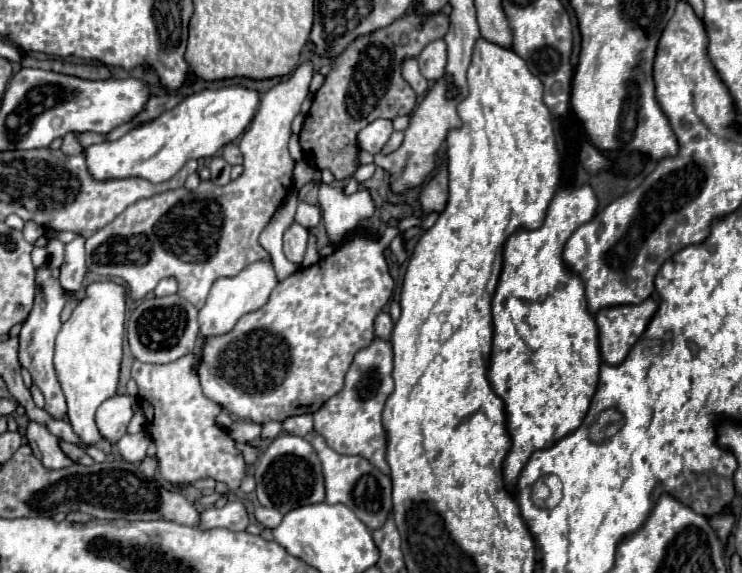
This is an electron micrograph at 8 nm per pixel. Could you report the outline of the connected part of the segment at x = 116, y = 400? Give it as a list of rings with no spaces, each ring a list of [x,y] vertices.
[[[113,395],[105,399],[97,409],[97,427],[101,435],[115,443],[127,433],[127,423],[133,417],[133,407],[137,399],[133,395]]]

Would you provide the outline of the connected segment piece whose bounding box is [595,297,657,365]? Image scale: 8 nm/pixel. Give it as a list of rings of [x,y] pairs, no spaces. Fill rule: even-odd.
[[[649,297],[639,305],[615,305],[597,311],[601,357],[609,365],[619,365],[649,325],[657,303]]]

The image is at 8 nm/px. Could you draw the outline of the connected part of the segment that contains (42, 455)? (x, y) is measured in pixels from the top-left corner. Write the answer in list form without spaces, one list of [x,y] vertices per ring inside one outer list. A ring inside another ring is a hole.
[[[29,421],[27,441],[29,441],[29,447],[33,449],[33,455],[37,455],[37,459],[49,469],[61,469],[61,467],[67,467],[73,463],[61,451],[59,439],[55,435],[51,435],[45,425],[41,425],[37,421]]]

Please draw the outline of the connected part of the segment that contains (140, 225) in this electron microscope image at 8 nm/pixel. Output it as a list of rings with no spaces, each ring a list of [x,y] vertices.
[[[307,61],[297,67],[291,75],[283,77],[271,91],[265,93],[261,105],[243,133],[239,141],[239,149],[243,153],[243,175],[223,187],[213,185],[211,181],[201,181],[201,209],[199,209],[199,193],[187,191],[185,187],[177,191],[167,191],[165,195],[155,195],[153,199],[141,199],[133,207],[127,207],[115,221],[99,229],[85,243],[87,251],[87,269],[97,275],[119,277],[127,283],[133,299],[143,299],[149,291],[157,287],[157,283],[165,277],[175,277],[179,283],[181,297],[201,309],[207,301],[207,295],[213,283],[221,277],[239,275],[249,263],[255,261],[271,261],[271,255],[259,245],[259,233],[265,229],[275,209],[283,203],[293,187],[293,159],[289,155],[287,143],[291,137],[291,121],[299,113],[301,103],[309,93],[309,83],[313,77],[313,65]]]

